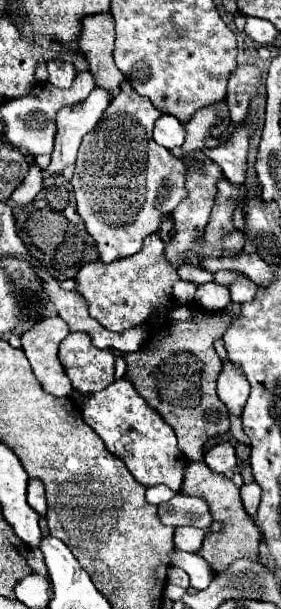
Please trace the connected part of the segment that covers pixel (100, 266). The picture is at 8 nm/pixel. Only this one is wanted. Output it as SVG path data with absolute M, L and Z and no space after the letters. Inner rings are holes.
M149 235L145 237L145 245L137 255L117 259L113 263L95 261L83 265L75 275L75 293L85 299L89 315L113 333L123 333L125 329L147 325L159 307L171 303L173 283L179 281L177 267L165 259L163 249L165 243L159 239L159 235Z

